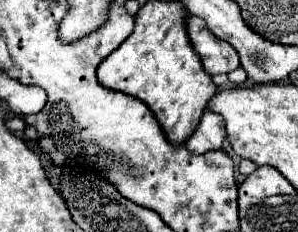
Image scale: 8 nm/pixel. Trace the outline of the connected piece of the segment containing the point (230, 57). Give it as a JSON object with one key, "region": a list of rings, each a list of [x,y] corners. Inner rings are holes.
{"region":[[[189,17],[187,19],[187,31],[189,31],[191,43],[197,49],[201,63],[209,75],[231,73],[233,69],[239,67],[239,55],[235,53],[235,49],[229,43],[215,37],[207,29],[203,19]]]}

